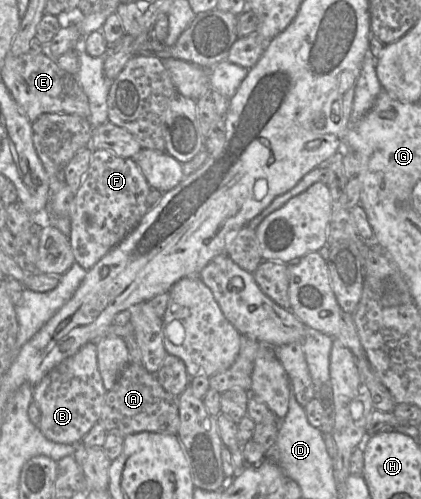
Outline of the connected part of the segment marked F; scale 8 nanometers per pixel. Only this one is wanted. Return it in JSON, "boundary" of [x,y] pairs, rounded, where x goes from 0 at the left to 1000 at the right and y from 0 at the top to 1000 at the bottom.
{"boundary":[[[252,299],[219,301],[211,337],[176,393],[164,429],[178,525],[214,541],[285,487],[354,423],[347,403],[356,381],[359,373],[316,317],[295,317]]]}

